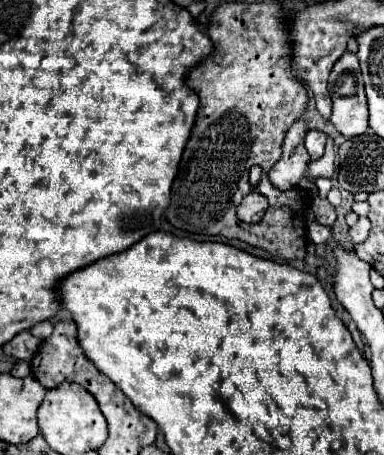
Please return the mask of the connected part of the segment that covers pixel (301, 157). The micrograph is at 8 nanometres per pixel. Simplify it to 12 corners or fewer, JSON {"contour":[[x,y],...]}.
{"contour":[[300,119],[282,143],[282,157],[268,173],[278,191],[294,189],[310,163]]}

